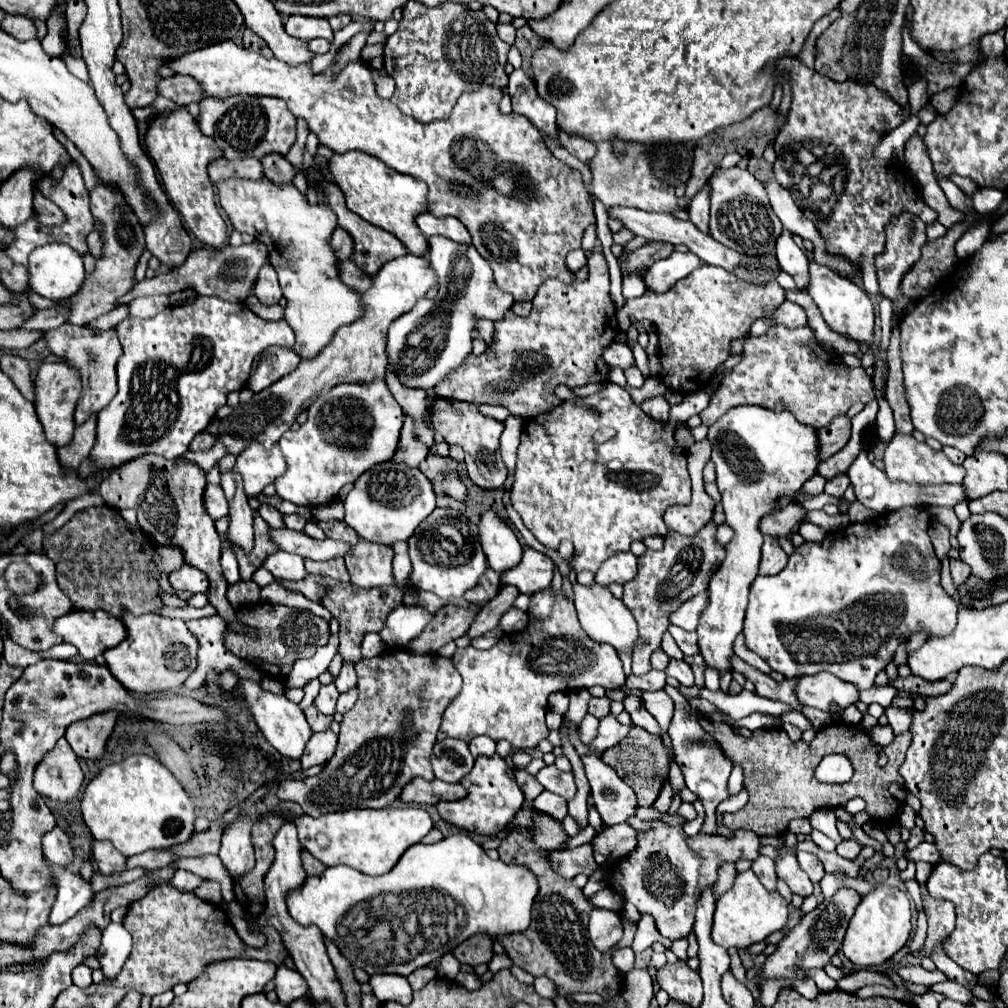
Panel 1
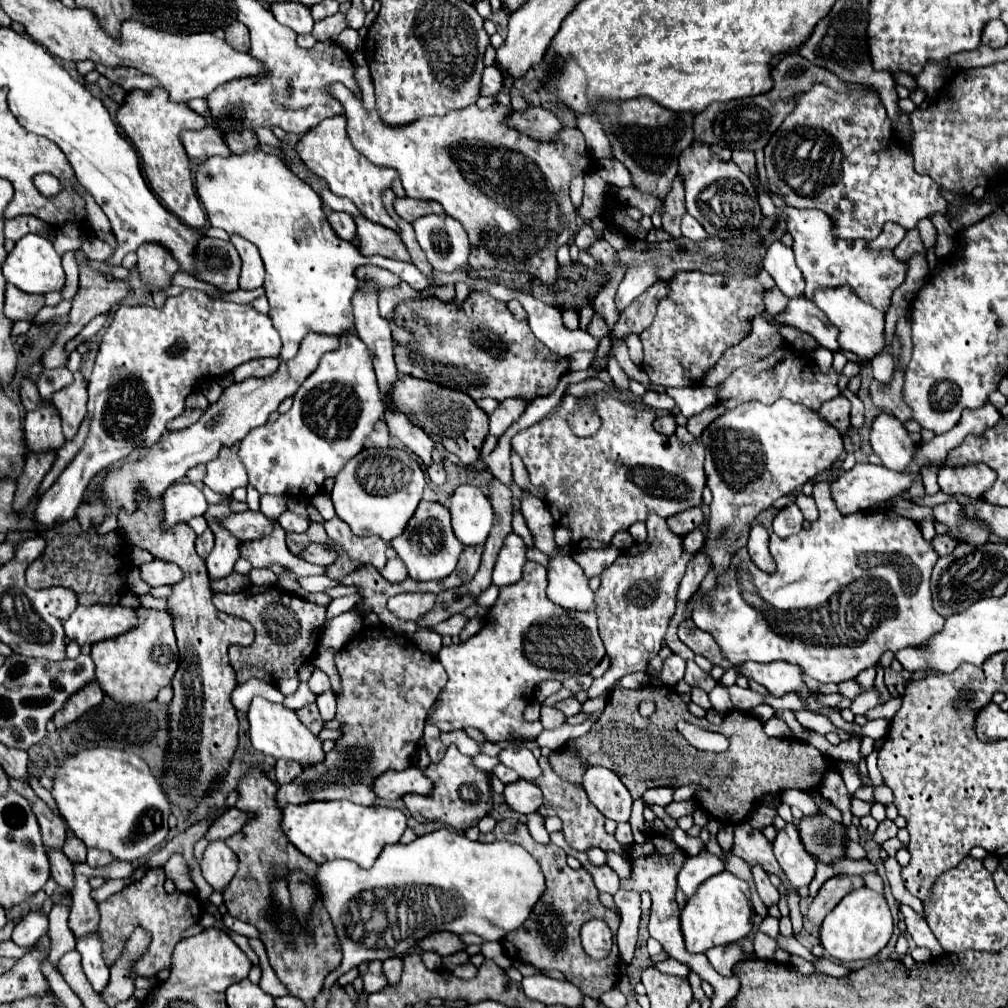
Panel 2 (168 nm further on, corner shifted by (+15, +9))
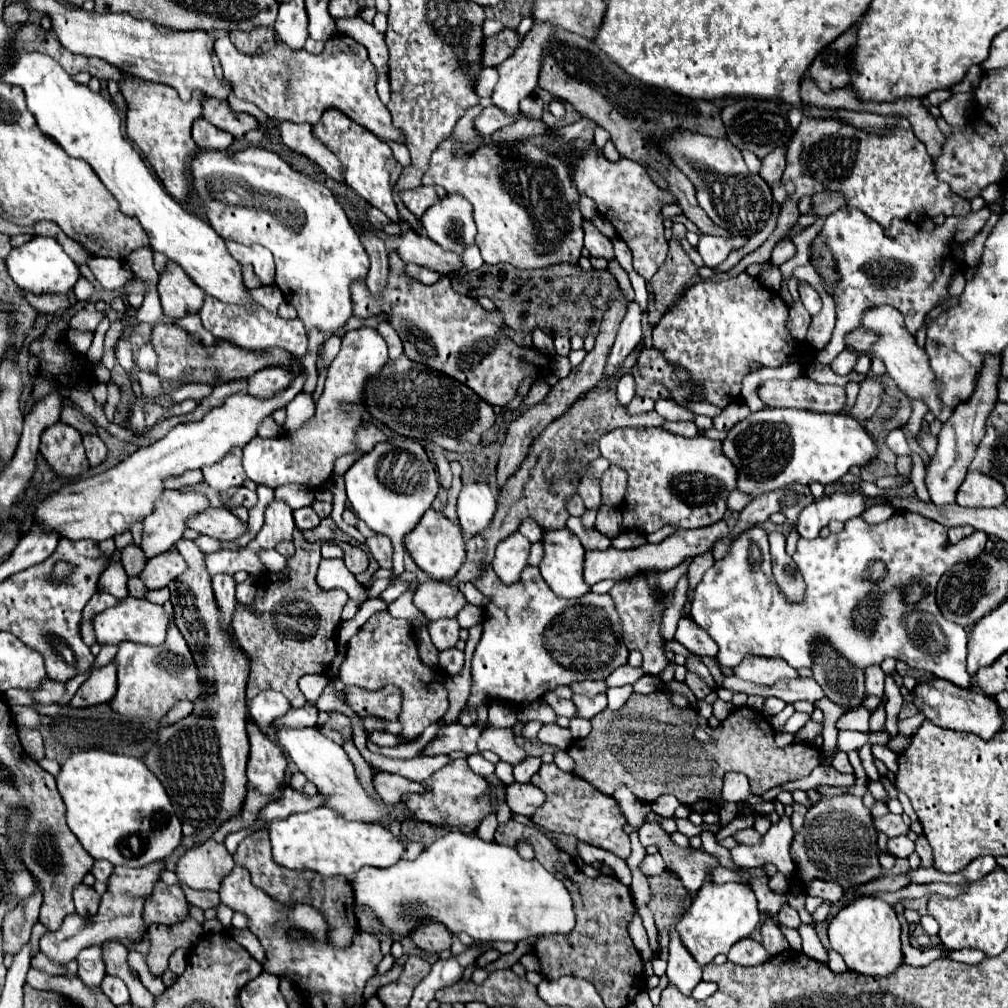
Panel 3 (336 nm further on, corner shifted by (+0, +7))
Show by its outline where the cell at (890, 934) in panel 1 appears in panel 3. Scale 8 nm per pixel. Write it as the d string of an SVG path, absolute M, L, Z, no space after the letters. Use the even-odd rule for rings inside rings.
M859 897L843 907L829 923L829 941L851 971L863 975L891 975L901 963L901 925L889 903L879 897Z

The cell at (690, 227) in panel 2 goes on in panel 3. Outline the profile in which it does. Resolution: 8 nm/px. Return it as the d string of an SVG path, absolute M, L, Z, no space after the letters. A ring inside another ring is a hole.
M699 235L697 251L707 267L717 267L727 259L727 255L745 245L745 237L713 237Z

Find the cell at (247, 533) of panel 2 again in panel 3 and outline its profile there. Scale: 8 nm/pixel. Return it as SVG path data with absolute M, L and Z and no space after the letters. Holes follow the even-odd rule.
M223 507L207 509L207 513L201 513L199 517L191 517L191 521L187 521L187 527L221 541L235 541L249 531L245 521L241 521Z

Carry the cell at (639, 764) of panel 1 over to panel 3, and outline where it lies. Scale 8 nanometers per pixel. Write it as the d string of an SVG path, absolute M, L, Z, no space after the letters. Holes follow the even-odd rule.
M665 691L649 695L631 693L619 711L605 709L591 719L593 731L585 739L573 741L567 749L575 761L573 773L595 785L595 789L611 795L617 785L631 785L643 801L653 803L665 793L673 793L683 805L709 801L727 805L721 795L723 777L729 771L745 773L753 795L763 795L769 789L807 777L821 763L821 749L809 743L795 743L785 749L775 745L775 731L767 719L749 707L735 709L717 729L711 729L707 719L691 707L677 707ZM693 731L707 731L715 743L701 743Z

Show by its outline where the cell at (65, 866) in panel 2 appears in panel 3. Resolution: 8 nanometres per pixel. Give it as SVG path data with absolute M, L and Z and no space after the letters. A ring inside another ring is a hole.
M79 883L73 889L73 901L75 901L77 913L89 917L89 915L95 915L97 913L101 897L99 897L99 893L93 887L89 887L85 883Z

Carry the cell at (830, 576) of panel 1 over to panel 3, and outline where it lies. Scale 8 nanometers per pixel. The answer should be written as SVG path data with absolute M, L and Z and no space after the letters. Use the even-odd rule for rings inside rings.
M897 511L891 519L877 525L869 525L863 517L855 517L845 521L841 533L831 533L825 539L799 539L793 561L799 565L807 589L801 601L789 601L773 579L768 534L756 525L735 541L731 553L723 557L723 561L715 561L703 575L693 595L691 617L717 641L717 663L723 667L733 669L747 655L757 655L781 657L795 669L811 669L815 647L829 645L861 671L871 665L881 665L885 657L895 657L913 669L929 671L959 687L971 687L971 677L965 669L967 633L961 625L943 617L935 601L935 589L947 569L955 563L975 559L985 549L985 541L987 535L975 531L967 539L959 541L959 545L953 545L951 551L947 529L933 519L911 511ZM909 585L919 585L923 591L923 597L917 603L905 601L905 589Z

